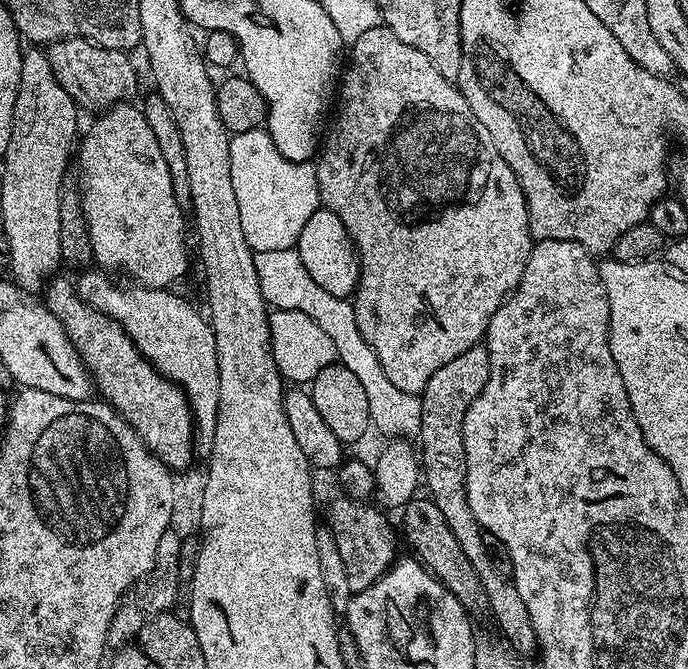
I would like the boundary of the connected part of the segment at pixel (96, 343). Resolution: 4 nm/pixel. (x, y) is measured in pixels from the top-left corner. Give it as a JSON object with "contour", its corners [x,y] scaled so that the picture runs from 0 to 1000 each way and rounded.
{"contour":[[[83,410],[70,420],[61,439],[61,451],[65,460],[90,481],[102,511],[113,523],[128,555],[134,558],[138,584],[144,590],[145,586],[151,590],[147,593],[161,602],[179,628],[203,650],[215,673],[224,677],[246,703],[270,698],[278,691],[279,682],[282,683],[285,655],[285,635],[279,631],[279,610],[273,604],[273,590],[253,570],[244,568],[227,555],[227,549],[205,529],[201,517],[195,517],[195,511],[180,498],[174,484],[140,462],[128,459],[128,454],[109,438],[106,420],[90,413]]]}

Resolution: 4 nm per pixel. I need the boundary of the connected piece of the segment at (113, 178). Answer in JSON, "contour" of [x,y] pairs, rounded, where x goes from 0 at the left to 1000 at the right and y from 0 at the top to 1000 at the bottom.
{"contour":[[[182,152],[179,155],[167,155],[154,167],[147,167],[138,175],[140,179],[128,191],[128,199],[121,199],[119,208],[113,215],[113,239],[116,233],[116,275],[113,274],[113,286],[116,288],[116,300],[119,302],[119,314],[122,324],[128,333],[128,354],[131,356],[131,368],[134,369],[134,389],[138,390],[147,402],[156,404],[158,408],[182,407],[188,413],[188,420],[196,422],[199,426],[211,430],[243,430],[249,432],[250,425],[267,405],[273,401],[273,359],[276,365],[276,347],[267,342],[267,326],[270,329],[270,317],[260,311],[254,302],[253,290],[249,281],[247,253],[241,248],[240,238],[235,236],[234,221],[230,220],[228,208],[224,203],[218,187],[209,175],[208,166],[202,160],[196,161],[196,154]]]}

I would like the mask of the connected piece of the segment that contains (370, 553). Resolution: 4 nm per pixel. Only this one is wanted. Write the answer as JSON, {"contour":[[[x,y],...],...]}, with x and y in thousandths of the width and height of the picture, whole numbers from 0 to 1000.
{"contour":[[[506,738],[493,740],[477,753],[474,783],[483,792],[491,830],[497,833],[497,846],[503,846],[503,870],[509,870],[509,882],[516,888],[532,882],[570,848],[570,789],[551,758],[539,759],[535,750],[525,750]]]}

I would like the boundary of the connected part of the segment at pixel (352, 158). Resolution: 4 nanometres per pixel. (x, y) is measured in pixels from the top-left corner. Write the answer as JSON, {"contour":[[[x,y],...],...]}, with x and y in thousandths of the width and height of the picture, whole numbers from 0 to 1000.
{"contour":[[[554,39],[544,45],[532,45],[532,51],[526,51],[526,57],[520,57],[520,63],[515,63],[509,69],[509,84],[510,78],[512,91],[507,96],[504,91],[497,108],[497,124],[491,132],[494,175],[484,182],[483,193],[478,197],[475,193],[474,208],[464,223],[462,238],[458,241],[465,303],[485,320],[491,320],[491,326],[497,326],[497,338],[503,338],[506,354],[512,357],[516,374],[523,383],[523,420],[517,429],[512,456],[515,457],[515,475],[520,475],[520,493],[526,493],[526,505],[532,505],[532,511],[541,516],[542,523],[549,529],[549,541],[555,541],[555,553],[561,553],[561,565],[567,565],[567,571],[573,571],[573,577],[578,577],[578,583],[610,589],[615,587],[619,571],[625,571],[625,565],[631,565],[631,558],[642,553],[642,547],[648,547],[648,541],[660,541],[660,535],[666,535],[666,529],[693,519],[705,507],[712,475],[733,456],[734,448],[753,428],[753,422],[765,404],[765,392],[770,386],[776,363],[773,347],[767,341],[767,309],[765,308],[765,296],[756,283],[753,266],[747,266],[747,254],[741,254],[741,248],[735,248],[730,230],[724,230],[724,218],[718,218],[718,211],[712,208],[706,188],[701,188],[701,182],[695,182],[695,176],[689,176],[686,160],[677,152],[674,142],[669,139],[667,130],[658,121],[642,117],[642,111],[637,111],[631,93],[625,93],[625,87],[619,87],[619,81],[613,81],[613,75],[602,75],[602,69],[590,69],[590,63],[584,63],[584,57],[578,57],[578,51],[573,51],[561,39]]]}

